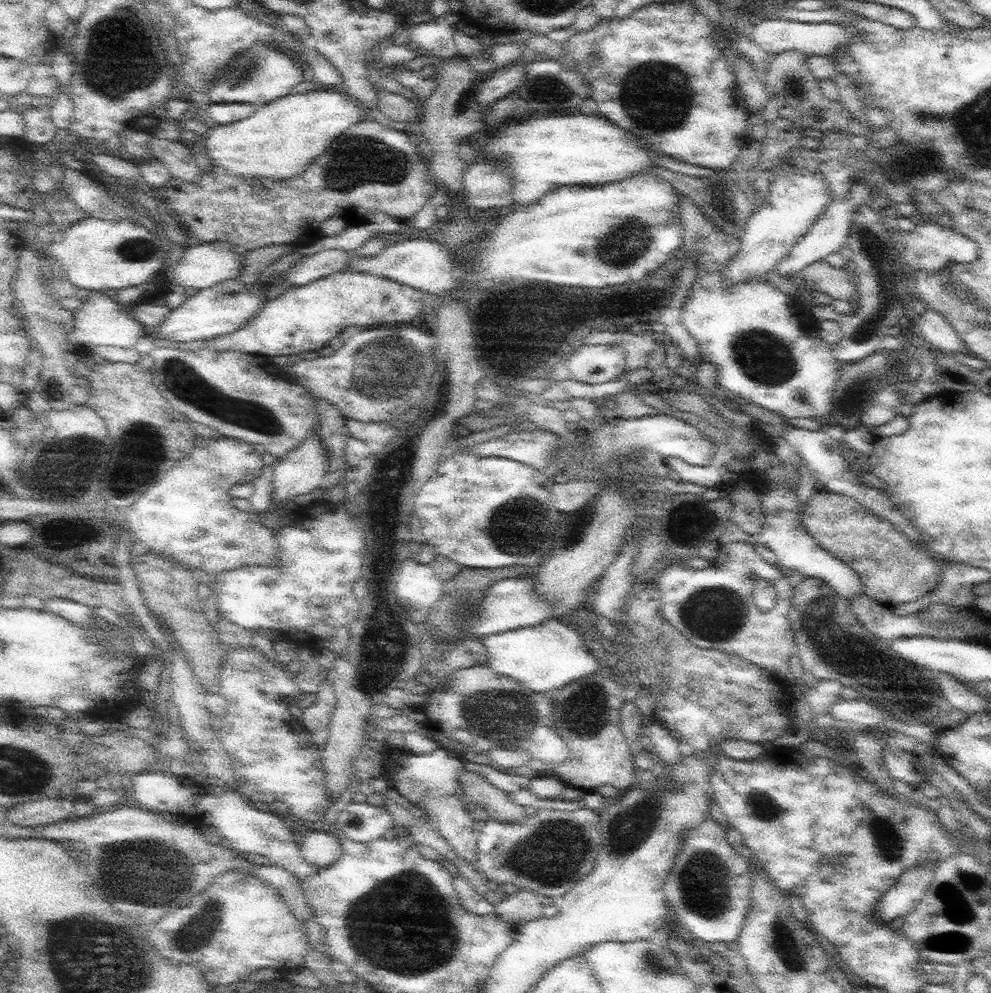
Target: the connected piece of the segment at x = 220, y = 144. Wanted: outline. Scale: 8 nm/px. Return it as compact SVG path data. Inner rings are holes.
M329 89L312 90L307 94L295 94L270 101L266 106L256 109L250 116L238 122L230 124L212 125L206 134L206 155L216 167L222 167L232 174L250 176L265 180L288 180L300 176L309 168L320 154L332 144L332 141L340 136L358 121L364 120L368 114L366 106L360 100L350 97L346 93L330 91Z

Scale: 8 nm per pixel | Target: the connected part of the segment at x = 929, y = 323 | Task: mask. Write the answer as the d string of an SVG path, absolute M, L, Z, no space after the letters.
M928 306L922 314L910 316L910 328L923 336L935 349L946 353L971 354L971 351L966 351L966 341L958 335L948 319Z

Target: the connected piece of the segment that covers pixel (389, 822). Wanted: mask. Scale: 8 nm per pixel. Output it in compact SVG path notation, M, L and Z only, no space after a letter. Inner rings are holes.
M353 801L340 811L333 830L337 831L343 838L348 837L352 843L366 844L384 836L388 828L394 826L393 822L392 815L384 805L375 806L366 803L366 801L362 803Z

